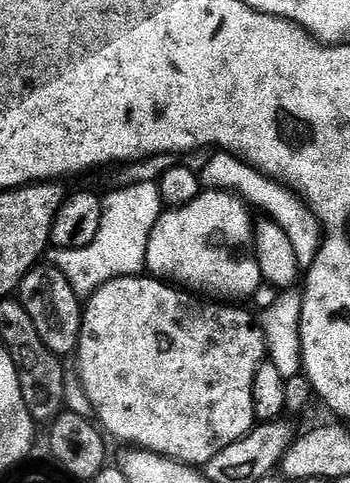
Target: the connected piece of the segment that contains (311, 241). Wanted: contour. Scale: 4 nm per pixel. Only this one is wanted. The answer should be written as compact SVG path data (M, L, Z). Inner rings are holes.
M215 151L212 162L200 173L203 189L211 192L232 192L246 201L251 209L262 211L261 215L267 220L276 222L284 234L292 241L296 249L296 258L303 266L309 266L322 249L324 229L316 214L307 206L306 201L298 193L281 184L279 180L272 180L262 172L257 172L252 166L242 163L238 157L230 152Z

